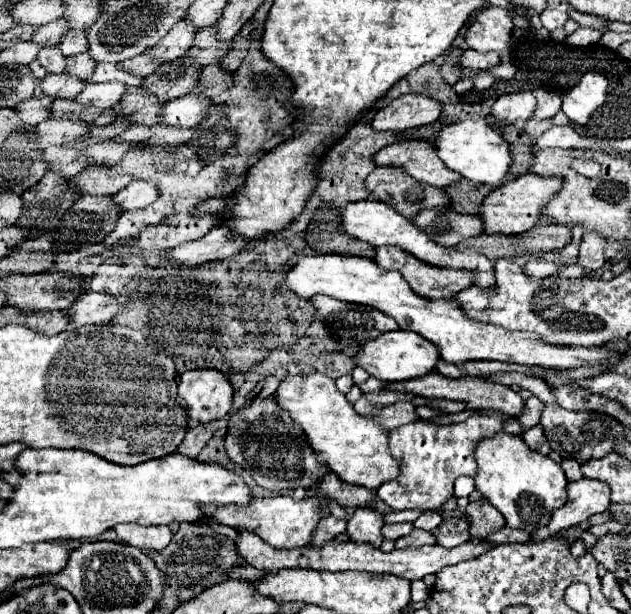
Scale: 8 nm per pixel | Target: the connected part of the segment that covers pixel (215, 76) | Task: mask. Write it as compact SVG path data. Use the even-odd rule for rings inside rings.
M213 64L213 66L207 66L207 68L201 70L199 82L191 92L197 94L197 96L215 98L221 92L229 90L231 84L233 84L233 76L229 72L225 72L225 70L221 70L217 64Z

